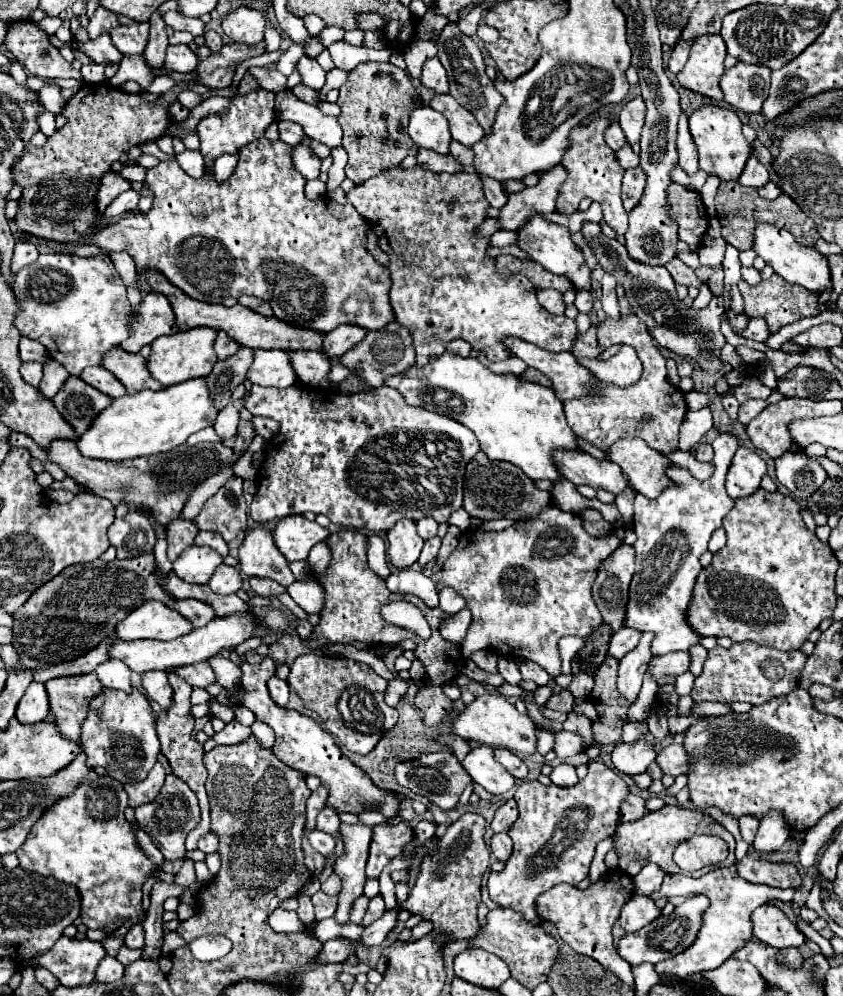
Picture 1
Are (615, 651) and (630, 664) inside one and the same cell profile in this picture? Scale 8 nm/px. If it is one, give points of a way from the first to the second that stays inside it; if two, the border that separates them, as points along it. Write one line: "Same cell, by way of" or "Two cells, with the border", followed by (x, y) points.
Two cells, with the border (619, 660), (623, 659), (629, 651), (637, 647), (643, 632)

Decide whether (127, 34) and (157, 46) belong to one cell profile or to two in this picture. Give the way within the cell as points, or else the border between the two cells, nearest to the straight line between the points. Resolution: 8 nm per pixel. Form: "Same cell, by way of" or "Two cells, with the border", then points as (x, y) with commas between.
Two cells, with the border (143, 56), (145, 54), (146, 44), (148, 43), (150, 35), (150, 25), (148, 24), (148, 22)

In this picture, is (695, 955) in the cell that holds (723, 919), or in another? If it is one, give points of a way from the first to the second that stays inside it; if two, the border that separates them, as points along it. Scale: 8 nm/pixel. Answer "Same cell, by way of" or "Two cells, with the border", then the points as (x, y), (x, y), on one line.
Same cell, by way of (712, 940)

